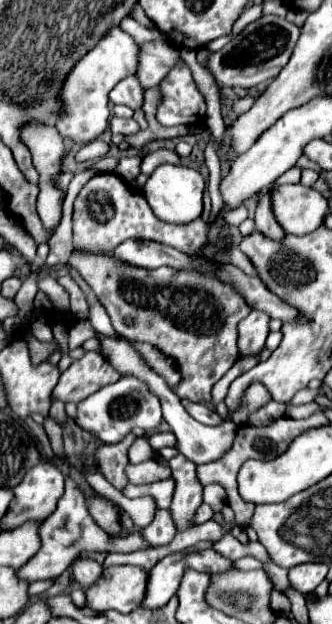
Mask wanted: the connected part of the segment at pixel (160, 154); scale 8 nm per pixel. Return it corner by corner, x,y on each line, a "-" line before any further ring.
160,149
144,156
141,163
141,173
150,175
160,164
181,164
174,150

